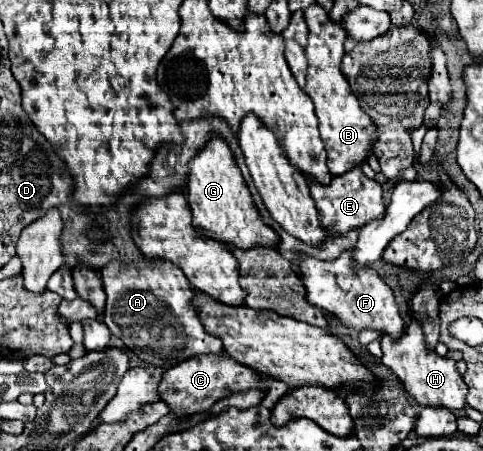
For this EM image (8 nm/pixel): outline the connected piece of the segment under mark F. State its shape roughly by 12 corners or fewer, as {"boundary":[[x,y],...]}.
{"boundary":[[351,250],[301,258],[307,300],[353,330],[397,340],[393,290]]}

